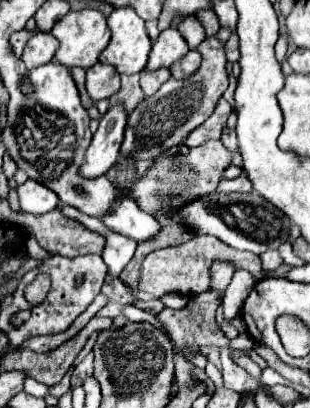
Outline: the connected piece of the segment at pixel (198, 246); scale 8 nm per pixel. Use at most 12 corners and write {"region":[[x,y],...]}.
{"region":[[214,236],[148,254],[138,290],[160,298],[208,290],[212,260],[262,277],[261,259]]}

